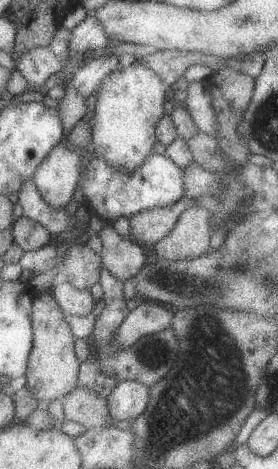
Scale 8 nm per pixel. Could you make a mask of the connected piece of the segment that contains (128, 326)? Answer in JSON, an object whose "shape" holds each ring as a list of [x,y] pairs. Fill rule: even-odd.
{"shape":[[[140,301],[116,334],[117,342],[124,348],[132,348],[150,335],[174,326],[176,314],[162,304]]]}

